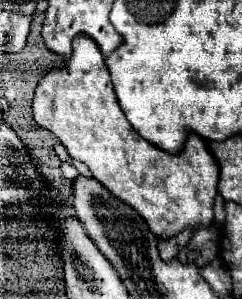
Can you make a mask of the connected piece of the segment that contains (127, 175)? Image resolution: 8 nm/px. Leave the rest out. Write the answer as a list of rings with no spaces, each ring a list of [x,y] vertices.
[[[77,36],[73,40],[73,54],[67,60],[67,66],[51,70],[41,78],[39,86],[35,88],[31,108],[35,122],[45,130],[53,132],[67,148],[71,158],[87,164],[93,178],[103,186],[107,186],[107,190],[111,190],[113,196],[123,200],[127,206],[135,208],[159,240],[169,240],[185,228],[211,226],[213,200],[217,194],[217,180],[219,180],[219,164],[211,154],[211,150],[207,148],[205,140],[191,134],[181,154],[167,154],[161,148],[155,148],[147,140],[143,140],[135,132],[135,128],[125,120],[125,114],[117,104],[117,96],[113,92],[103,54],[91,38]]]

